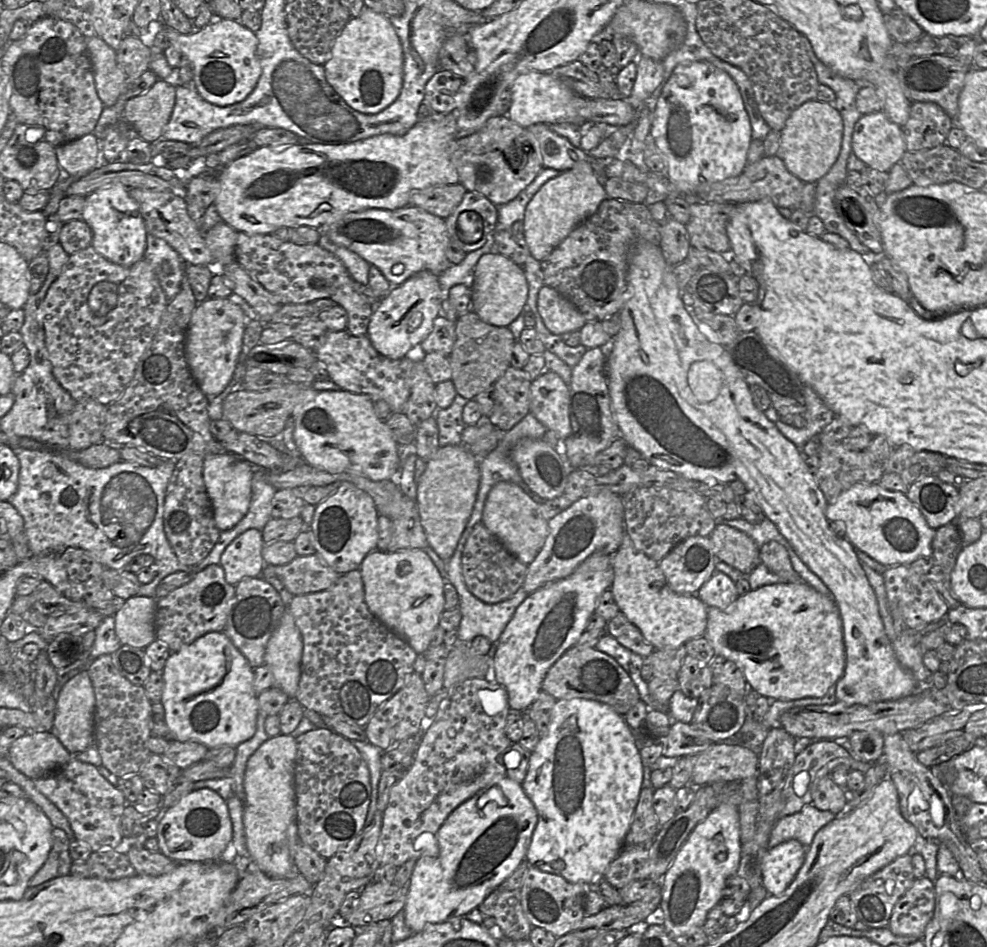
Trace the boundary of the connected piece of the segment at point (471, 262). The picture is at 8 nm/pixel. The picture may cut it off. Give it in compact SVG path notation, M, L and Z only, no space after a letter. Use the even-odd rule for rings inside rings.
M494 232L491 233L486 243L479 249L467 254L459 264L452 264L439 275L439 284L444 292L448 292L453 286L465 283L472 288L473 271L480 258L494 251Z

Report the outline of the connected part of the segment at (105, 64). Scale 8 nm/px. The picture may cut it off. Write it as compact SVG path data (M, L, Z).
M99 36L86 38L97 94L105 107L111 107L118 101L127 75L120 68L116 51Z

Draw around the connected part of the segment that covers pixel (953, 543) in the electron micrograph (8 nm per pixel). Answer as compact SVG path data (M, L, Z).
M947 523L935 530L929 555L908 564L915 573L924 575L935 587L949 609L962 605L952 594L951 572L960 553L962 540L955 523Z

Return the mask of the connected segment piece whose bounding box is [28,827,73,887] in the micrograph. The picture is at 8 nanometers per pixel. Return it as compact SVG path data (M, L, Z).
M53 827L51 850L42 867L30 879L28 887L35 887L53 878L70 874L73 861L69 853L69 843L65 831Z

